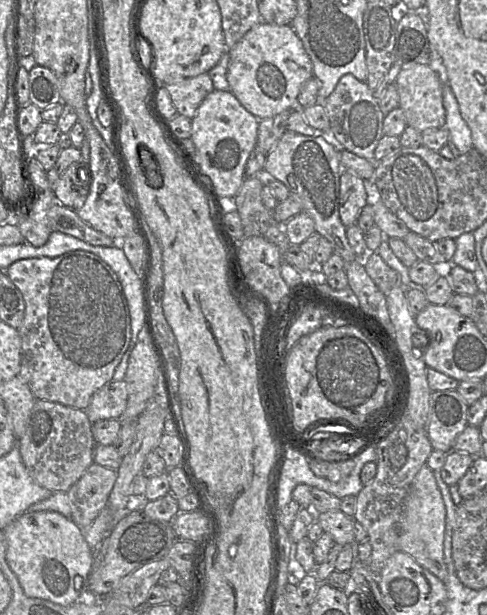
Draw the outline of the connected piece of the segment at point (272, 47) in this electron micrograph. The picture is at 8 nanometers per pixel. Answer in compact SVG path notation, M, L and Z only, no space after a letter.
M259 22L229 50L229 58L227 80L231 92L258 119L292 110L303 83L313 76L310 57L290 25Z

